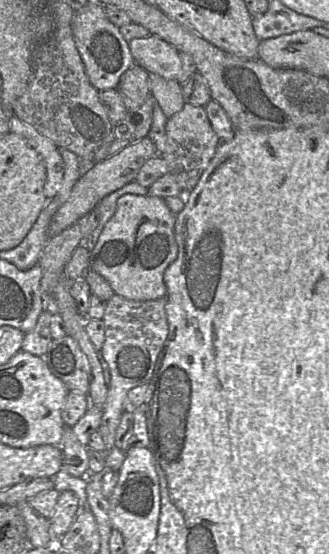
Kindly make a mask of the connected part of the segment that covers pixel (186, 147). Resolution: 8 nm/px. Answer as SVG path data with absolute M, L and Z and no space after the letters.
M185 103L179 112L168 118L165 147L161 157L166 161L169 173L176 178L185 194L195 187L220 142L203 106Z

